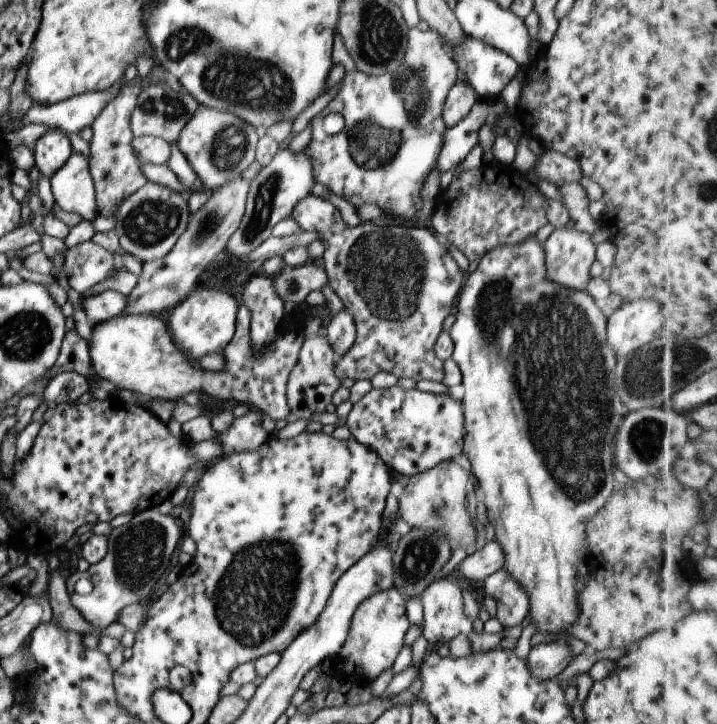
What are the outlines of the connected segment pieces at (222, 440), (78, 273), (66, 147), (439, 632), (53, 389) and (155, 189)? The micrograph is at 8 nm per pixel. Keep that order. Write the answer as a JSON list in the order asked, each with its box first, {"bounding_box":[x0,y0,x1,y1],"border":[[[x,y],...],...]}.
[{"bounding_box":[219,409,269,455],"border":[[[252,409],[248,414],[235,418],[225,431],[219,433],[219,443],[224,455],[239,453],[244,451],[253,451],[262,446],[262,443],[268,438],[269,434],[262,427],[261,414]]]},{"bounding_box":[63,239,118,296],"border":[[[90,239],[67,249],[63,267],[69,285],[84,296],[93,286],[108,282],[118,268],[117,259],[118,256]]]},{"bounding_box":[33,128,72,179],"border":[[[52,128],[37,140],[33,148],[35,167],[50,179],[72,153],[72,145],[64,132]]]},{"bounding_box":[420,578,473,646],"border":[[[439,578],[437,581],[431,582],[426,590],[421,594],[420,601],[423,606],[423,622],[422,633],[430,645],[440,646],[448,644],[458,634],[470,634],[473,630],[473,622],[464,615],[464,603],[462,600],[462,590],[458,585],[448,582],[445,578]]]},{"bounding_box":[43,371,89,408],"border":[[[74,371],[57,374],[45,388],[43,408],[60,403],[74,403],[88,390],[89,382],[85,376]]]},{"bounding_box":[114,181,191,261],"border":[[[146,181],[132,196],[129,196],[117,210],[114,230],[121,248],[138,256],[142,261],[164,258],[184,234],[191,217],[187,194],[180,194],[171,188]]]}]

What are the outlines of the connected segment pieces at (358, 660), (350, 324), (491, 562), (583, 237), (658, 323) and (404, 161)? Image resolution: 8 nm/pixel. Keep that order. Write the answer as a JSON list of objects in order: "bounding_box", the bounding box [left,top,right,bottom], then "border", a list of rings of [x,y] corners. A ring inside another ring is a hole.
[{"bounding_box":[337,587,411,687],"border":[[[396,587],[372,594],[355,608],[350,621],[348,636],[337,652],[340,660],[342,660],[342,666],[344,666],[342,668],[344,676],[352,678],[352,666],[356,670],[357,679],[348,683],[351,687],[358,681],[373,682],[384,670],[391,668],[396,656],[405,645],[404,636],[411,625],[405,610],[406,601]],[[358,672],[362,672],[364,679],[360,680]]]},{"bounding_box":[325,309,356,357],"border":[[[344,309],[325,323],[327,339],[336,357],[344,356],[354,344],[356,327],[353,316]]]},{"bounding_box":[457,540,504,582],"border":[[[496,540],[486,543],[483,548],[477,550],[460,561],[457,570],[469,580],[469,582],[482,582],[497,570],[503,568],[504,555]]]},{"bounding_box":[544,226,597,292],"border":[[[574,226],[554,229],[544,244],[545,276],[565,289],[586,292],[592,263],[596,260],[597,246],[592,243],[591,235],[576,230]]]},{"bounding_box":[607,299,664,355],"border":[[[652,299],[623,302],[607,317],[607,345],[618,355],[630,353],[664,334],[661,306]]]},{"bounding_box":[304,27,460,218],"border":[[[417,27],[409,30],[405,59],[392,72],[369,75],[359,71],[339,32],[334,37],[332,62],[333,66],[342,64],[345,68],[342,87],[336,97],[312,119],[312,140],[304,150],[312,159],[316,182],[355,207],[377,204],[383,212],[414,218],[419,211],[417,207],[421,204],[422,185],[430,171],[437,166],[444,133],[448,130],[442,111],[448,92],[457,81],[460,67],[448,54],[435,30],[419,30]],[[331,112],[338,112],[345,118],[343,130],[335,135],[328,135],[322,128],[322,121]]]}]

